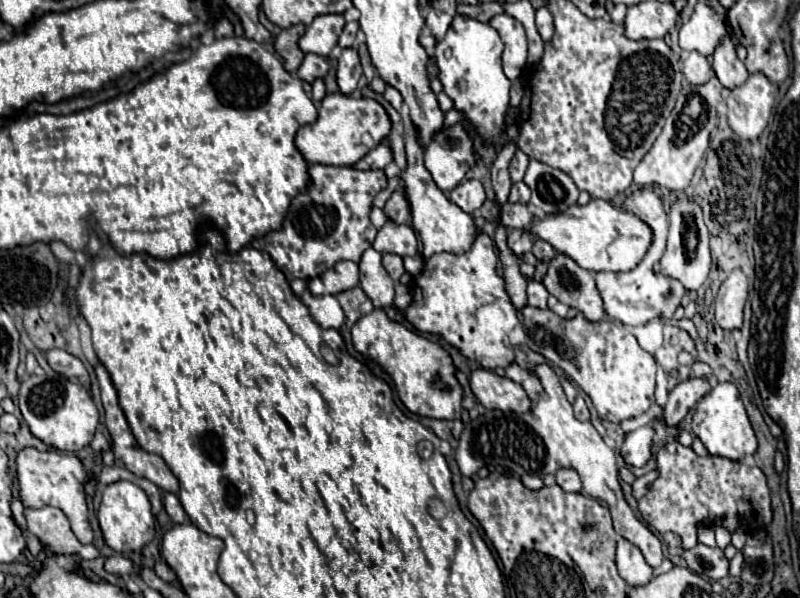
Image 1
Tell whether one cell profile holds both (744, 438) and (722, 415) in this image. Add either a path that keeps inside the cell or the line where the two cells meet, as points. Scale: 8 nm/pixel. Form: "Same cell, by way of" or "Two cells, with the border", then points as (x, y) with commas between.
Same cell, by way of (737, 433)

